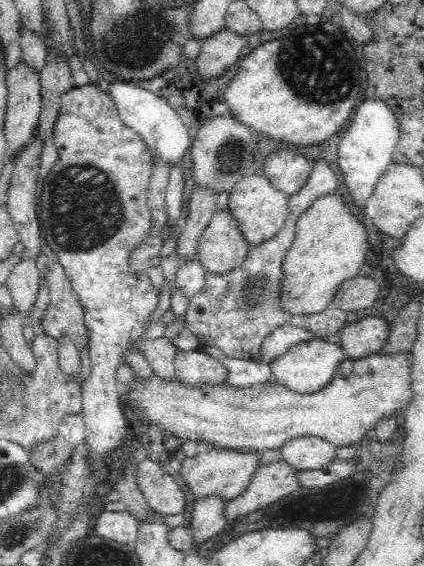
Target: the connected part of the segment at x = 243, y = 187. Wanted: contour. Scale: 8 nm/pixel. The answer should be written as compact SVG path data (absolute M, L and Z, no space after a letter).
M250 172L248 175L242 176L240 180L231 188L229 208L234 215L234 219L238 221L242 235L250 246L255 247L264 244L266 240L274 238L284 228L290 207L288 207L291 196L284 194L282 191L274 188L270 183L270 179L263 174Z

